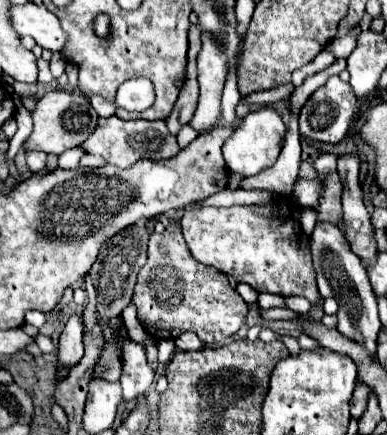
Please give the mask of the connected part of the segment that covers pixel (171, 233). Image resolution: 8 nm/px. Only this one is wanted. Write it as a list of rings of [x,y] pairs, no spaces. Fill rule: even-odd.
[[[178,226],[166,228],[162,236],[150,236],[148,262],[138,272],[132,304],[146,332],[154,336],[180,336],[190,330],[206,344],[220,344],[234,336],[246,324],[248,314],[246,302],[230,286],[228,276],[192,258]]]

